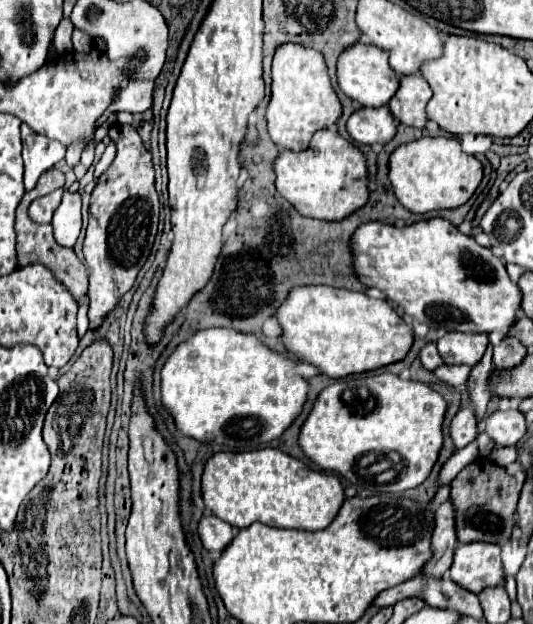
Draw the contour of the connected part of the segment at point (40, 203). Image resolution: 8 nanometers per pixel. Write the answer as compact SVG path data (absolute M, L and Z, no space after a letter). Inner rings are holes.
M60 188L60 190L56 190L56 192L50 192L50 194L34 200L34 202L28 206L28 216L32 218L32 222L36 222L36 224L50 224L54 210L60 206L62 192L64 192L64 190Z

